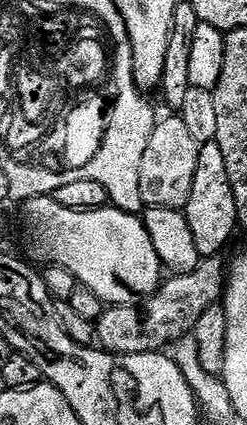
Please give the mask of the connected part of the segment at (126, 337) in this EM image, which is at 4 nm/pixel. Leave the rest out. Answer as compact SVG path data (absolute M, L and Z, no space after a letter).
M205 257L197 268L186 275L174 274L166 278L157 292L144 300L142 307L109 305L101 312L95 324L95 339L100 350L110 355L142 355L161 353L177 339L190 334L205 310L222 298L227 279L227 267L217 257Z

